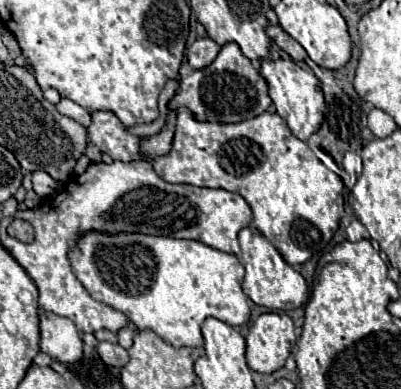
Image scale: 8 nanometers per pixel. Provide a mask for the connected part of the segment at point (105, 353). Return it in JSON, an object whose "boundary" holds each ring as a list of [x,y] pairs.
{"boundary":[[[108,341],[98,343],[98,355],[110,367],[124,367],[128,363],[128,351],[118,343],[108,343]]]}

